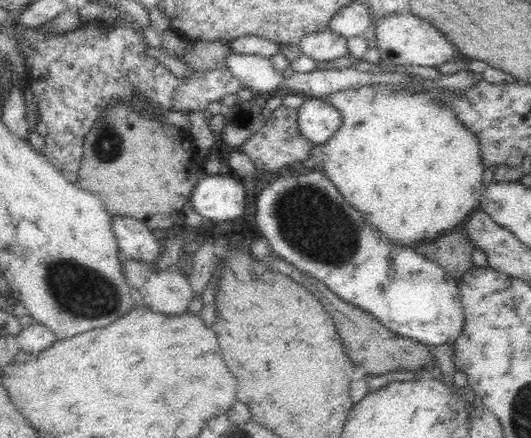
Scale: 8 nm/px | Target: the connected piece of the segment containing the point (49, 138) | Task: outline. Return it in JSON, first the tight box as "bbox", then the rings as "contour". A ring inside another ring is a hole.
{"bbox":[18,19,242,183],"contour":[[[122,19],[117,22],[117,27],[110,32],[104,32],[98,21],[88,22],[86,26],[60,34],[43,34],[39,28],[19,27],[18,36],[24,39],[24,48],[28,53],[26,58],[27,74],[25,83],[32,89],[36,101],[38,101],[38,112],[40,120],[48,126],[47,134],[44,137],[45,146],[43,154],[48,161],[60,171],[64,178],[71,183],[77,182],[78,172],[82,159],[82,142],[84,136],[90,132],[94,120],[102,116],[102,110],[112,107],[117,101],[130,99],[132,105],[138,107],[138,97],[133,94],[133,89],[145,94],[146,98],[154,104],[155,116],[162,118],[160,107],[172,111],[196,111],[207,112],[212,102],[221,102],[225,96],[236,95],[242,87],[241,82],[236,79],[226,67],[208,70],[208,72],[192,72],[187,79],[178,79],[172,72],[164,67],[158,60],[147,56],[145,47],[147,41],[143,33],[133,27],[131,21]]]}

